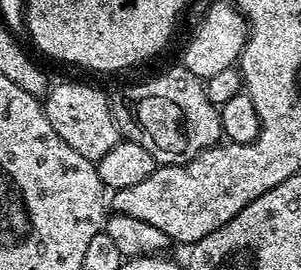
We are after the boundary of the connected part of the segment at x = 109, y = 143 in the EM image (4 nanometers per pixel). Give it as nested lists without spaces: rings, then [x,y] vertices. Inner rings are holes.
[[[59,82],[50,87],[45,95],[45,109],[53,132],[69,144],[81,156],[98,160],[109,152],[109,148],[121,141],[119,125],[112,114],[112,99],[103,90],[95,86],[86,86],[83,82]]]

